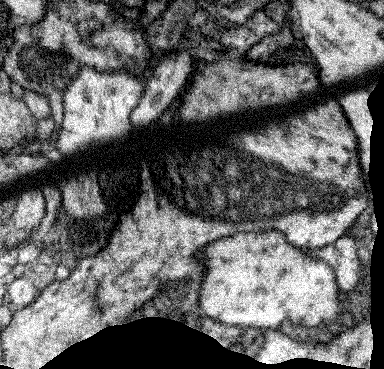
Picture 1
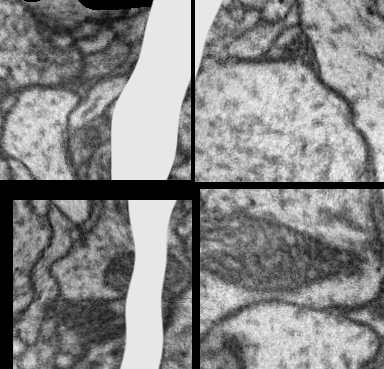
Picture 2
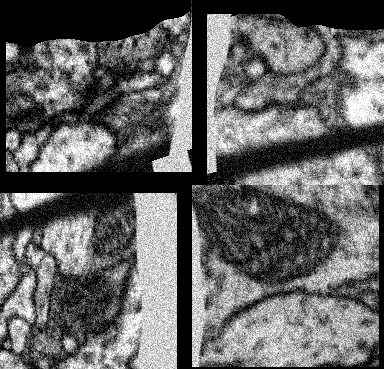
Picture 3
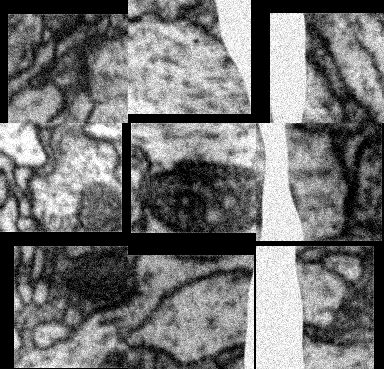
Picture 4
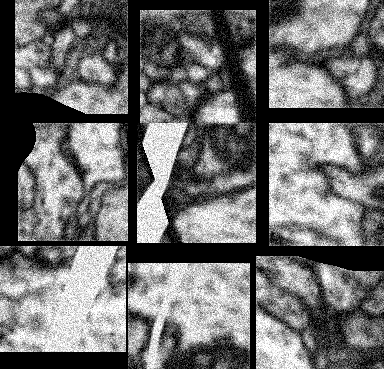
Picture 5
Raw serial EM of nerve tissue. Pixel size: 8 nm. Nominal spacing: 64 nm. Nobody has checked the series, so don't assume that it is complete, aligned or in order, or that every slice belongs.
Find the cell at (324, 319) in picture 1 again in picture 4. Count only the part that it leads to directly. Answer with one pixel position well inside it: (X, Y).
(206, 317)

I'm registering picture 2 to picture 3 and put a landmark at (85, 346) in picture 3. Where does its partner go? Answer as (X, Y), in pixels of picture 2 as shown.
(92, 358)

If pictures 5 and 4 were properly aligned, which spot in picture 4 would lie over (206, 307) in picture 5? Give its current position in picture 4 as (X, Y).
(162, 135)

